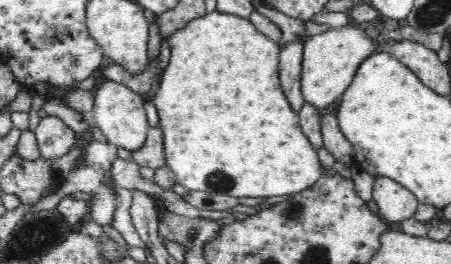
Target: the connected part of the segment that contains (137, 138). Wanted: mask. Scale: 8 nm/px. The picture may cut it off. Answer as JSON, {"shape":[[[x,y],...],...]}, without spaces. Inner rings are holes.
{"shape":[[[104,79],[94,89],[94,107],[90,113],[90,121],[98,126],[109,142],[117,148],[127,149],[131,153],[143,148],[148,130],[151,128],[144,110],[144,100],[124,84]]]}

